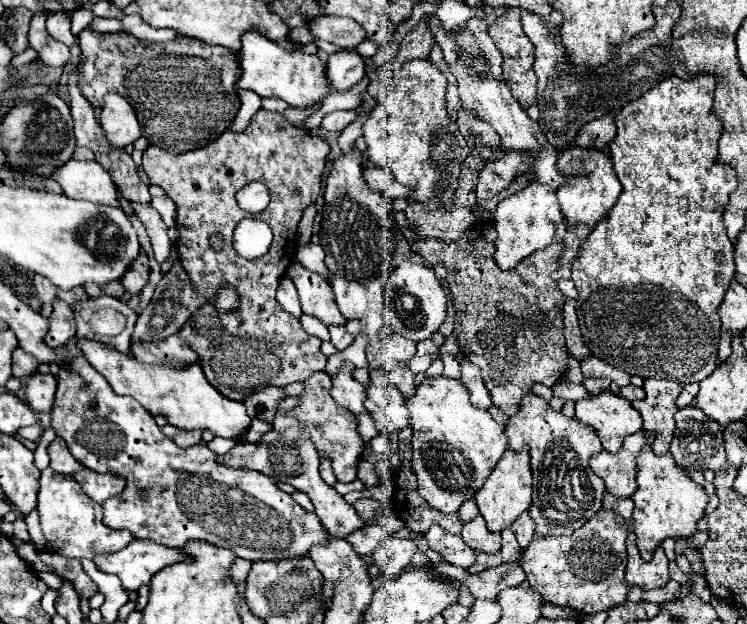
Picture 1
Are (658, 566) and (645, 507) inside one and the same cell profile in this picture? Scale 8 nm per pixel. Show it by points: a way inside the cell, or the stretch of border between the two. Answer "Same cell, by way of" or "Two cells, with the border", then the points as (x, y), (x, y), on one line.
Two cells, with the border (630, 528), (634, 529), (636, 546), (640, 556), (646, 562), (652, 560), (654, 550), (661, 545)

